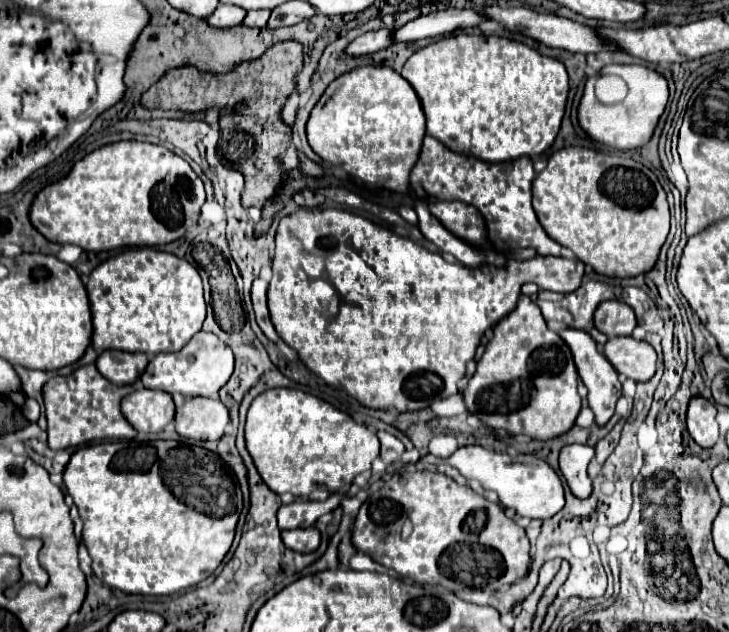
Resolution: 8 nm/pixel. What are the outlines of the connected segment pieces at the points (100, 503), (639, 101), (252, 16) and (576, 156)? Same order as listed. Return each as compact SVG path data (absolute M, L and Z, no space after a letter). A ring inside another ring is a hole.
M135 439L125 441L109 441L109 443L99 443L99 445L87 445L81 447L69 461L65 473L65 487L69 491L69 495L73 497L73 503L79 509L79 515L83 519L83 539L89 551L89 557L93 561L93 573L97 577L101 577L103 581L107 581L109 587L121 589L125 593L139 593L139 595L171 595L177 593L179 589L197 585L199 581L203 581L205 577L209 577L219 563L223 561L223 557L227 555L227 551L231 549L231 543L235 539L235 529L237 529L237 521L243 509L243 497L241 497L241 489L239 489L239 481L235 477L235 473L227 467L227 463L215 453L209 451L205 447L193 445L193 443L185 443L185 441L149 441L149 443L141 443Z
M607 65L599 75L593 75L587 79L585 83L585 91L581 97L581 105L579 105L579 125L585 129L585 133L589 137L593 137L595 141L615 147L615 149L637 149L643 147L651 135L653 129L661 117L661 113L665 111L667 105L667 97L669 97L669 89L667 89L667 81L665 77L661 77L655 69L649 67L641 67L641 65ZM603 73L615 73L619 77L625 79L629 93L621 103L615 105L605 105L601 101L597 101L593 85L597 81L599 75Z
M249 11L243 23L247 27L265 27L267 21L269 21L269 17L271 17L269 11Z
M567 147L567 149L555 151L549 157L547 167L533 181L533 209L535 209L543 229L547 231L547 235L551 239L555 239L563 247L569 247L577 255L577 259L581 259L583 263L591 265L597 273L611 275L611 277L635 277L635 275L641 275L641 273L647 273L649 269L653 269L653 265L657 261L657 255L659 255L659 251L661 251L661 247L663 247L663 243L667 239L667 233L669 233L669 205L667 205L665 189L661 187L659 179L655 177L655 173L651 169L647 169L643 163L635 161L635 159L619 157L619 155L607 155L607 153L599 153L599 151L593 151L593 149L587 149L587 147Z

